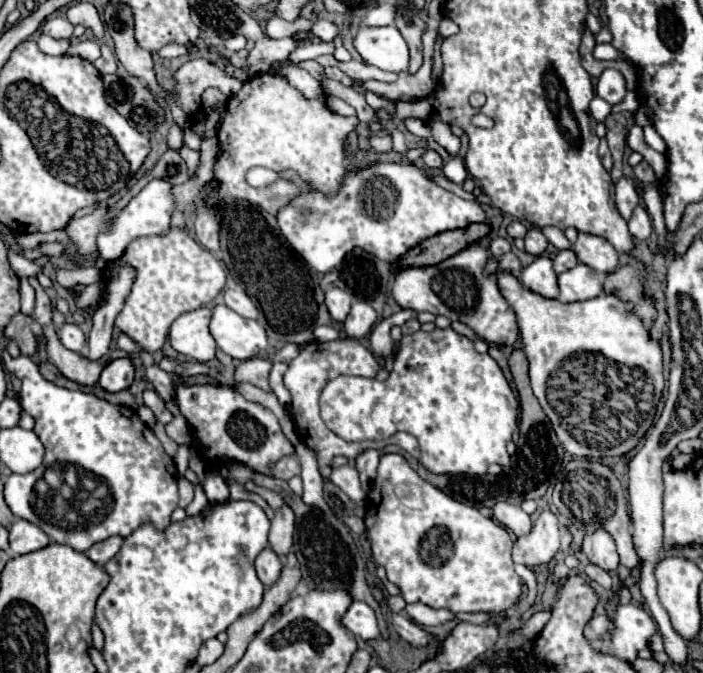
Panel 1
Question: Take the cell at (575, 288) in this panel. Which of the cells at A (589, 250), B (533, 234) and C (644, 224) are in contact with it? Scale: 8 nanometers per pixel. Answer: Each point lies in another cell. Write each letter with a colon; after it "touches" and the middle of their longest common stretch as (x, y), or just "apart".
A: touches (591, 267)
B: apart
C: apart

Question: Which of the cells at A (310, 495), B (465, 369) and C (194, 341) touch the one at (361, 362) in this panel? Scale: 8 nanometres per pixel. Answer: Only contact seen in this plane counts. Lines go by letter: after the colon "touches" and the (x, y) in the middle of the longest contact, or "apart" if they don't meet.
A: touches (315, 458)
B: touches (325, 422)
C: apart

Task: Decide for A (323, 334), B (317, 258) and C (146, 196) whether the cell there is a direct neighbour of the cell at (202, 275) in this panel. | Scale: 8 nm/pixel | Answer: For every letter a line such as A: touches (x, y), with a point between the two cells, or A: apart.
A: apart
B: apart
C: touches (138, 237)

